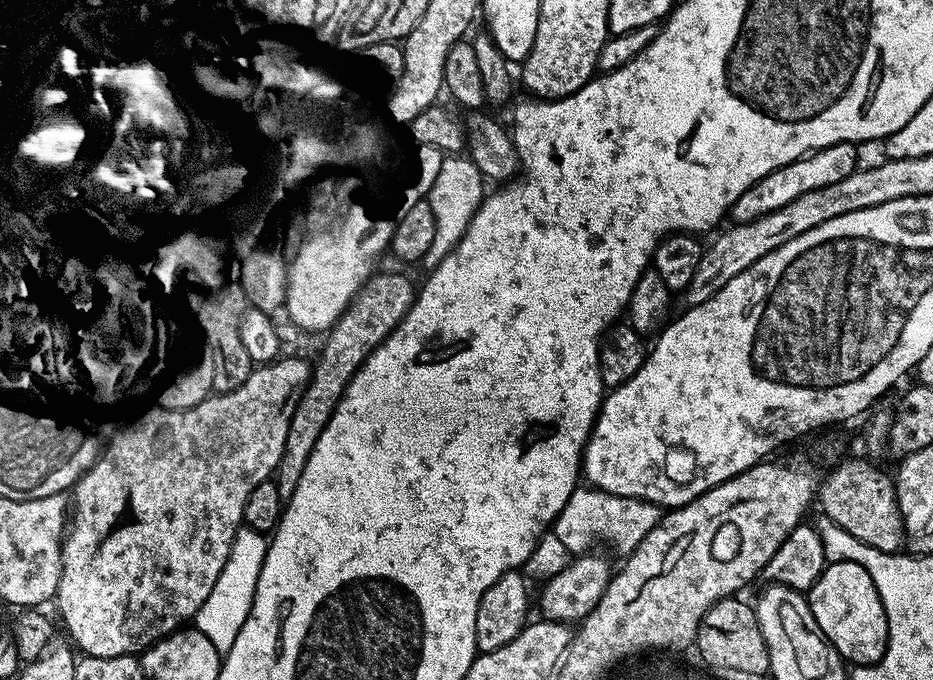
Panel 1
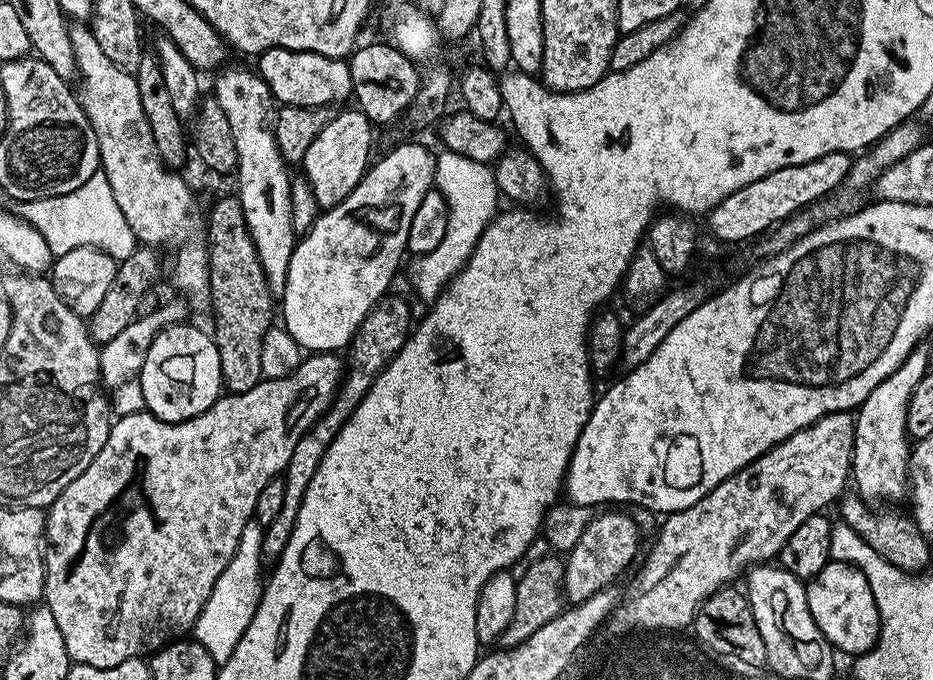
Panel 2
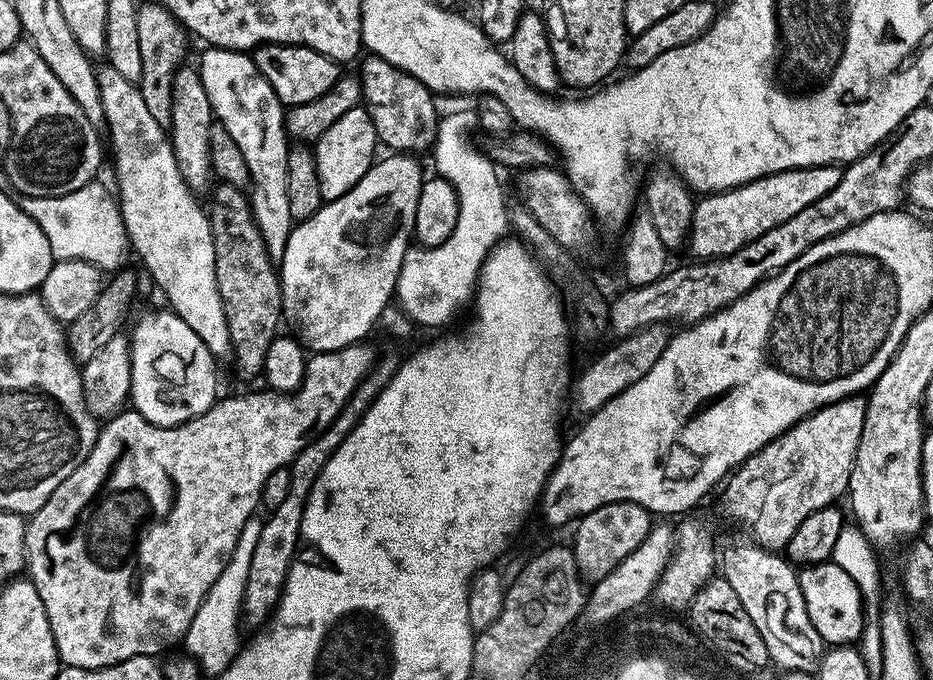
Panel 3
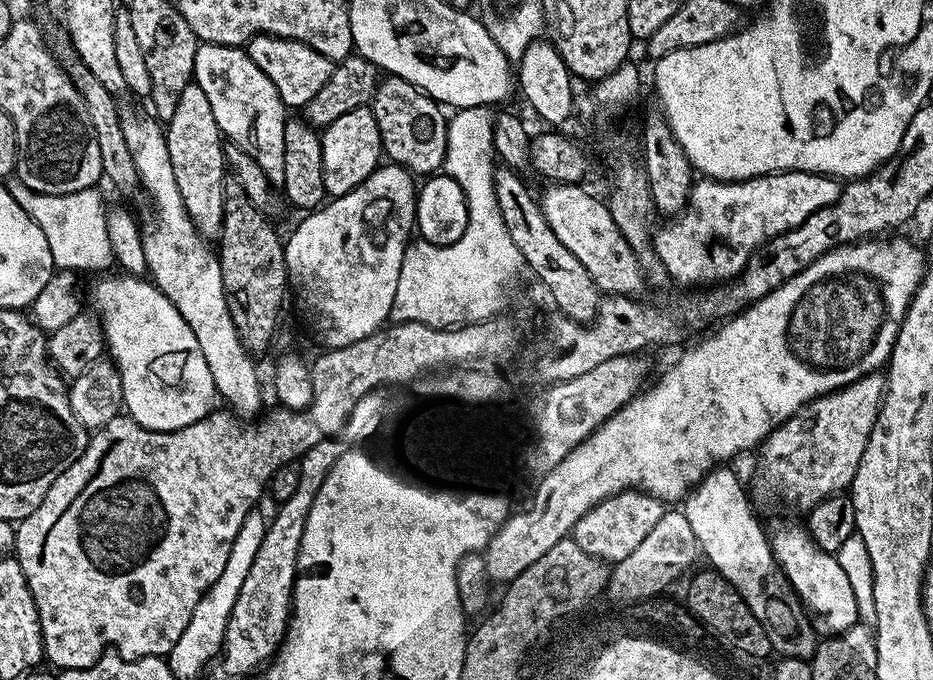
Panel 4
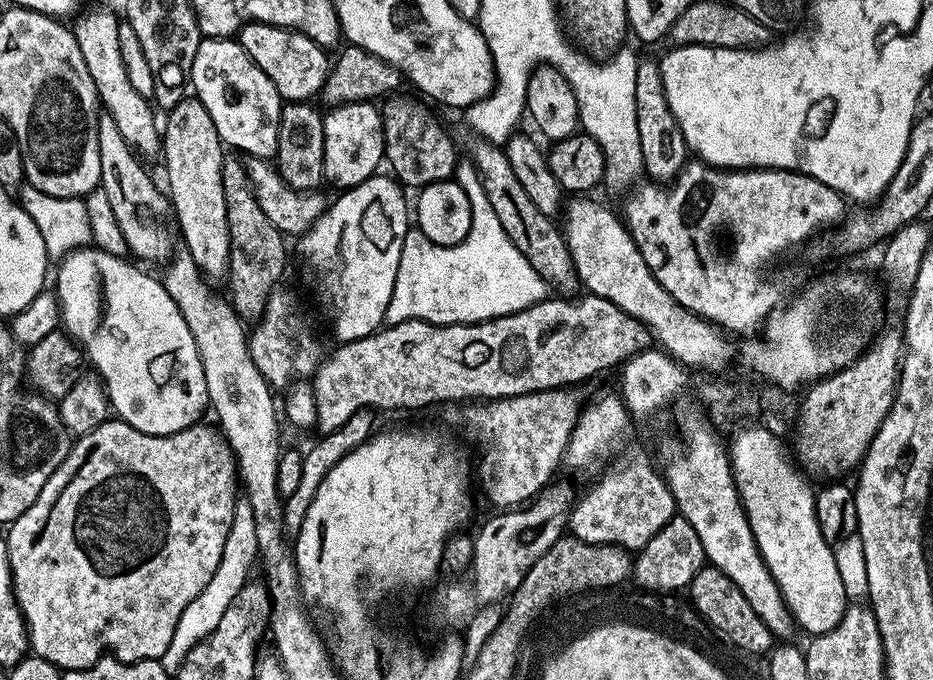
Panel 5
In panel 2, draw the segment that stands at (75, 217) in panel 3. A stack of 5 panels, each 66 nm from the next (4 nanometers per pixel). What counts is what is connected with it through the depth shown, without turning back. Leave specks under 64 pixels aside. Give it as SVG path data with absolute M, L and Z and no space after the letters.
M102 170L78 186L78 190L70 190L70 194L37 200L17 200L14 212L21 220L34 226L42 238L46 238L46 246L50 246L53 257L66 254L78 246L94 246L103 252L109 252L119 262L130 258L130 254L134 254L138 247L134 230L130 230L130 222L126 222L122 206L114 202L114 190L110 190L110 182Z

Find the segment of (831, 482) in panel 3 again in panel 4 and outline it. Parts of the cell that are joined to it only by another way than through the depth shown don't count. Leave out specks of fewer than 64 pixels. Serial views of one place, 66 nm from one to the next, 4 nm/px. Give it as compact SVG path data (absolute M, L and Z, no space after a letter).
M880 374L864 376L853 384L839 388L836 392L827 392L799 408L784 424L780 424L768 435L760 456L760 465L756 468L756 492L764 496L768 504L785 504L788 508L797 508L801 514L807 513L816 504L821 504L828 496L839 496L851 489L854 474L858 474L858 462L862 462L862 450L874 430L878 418L880 403L884 400L885 377Z

